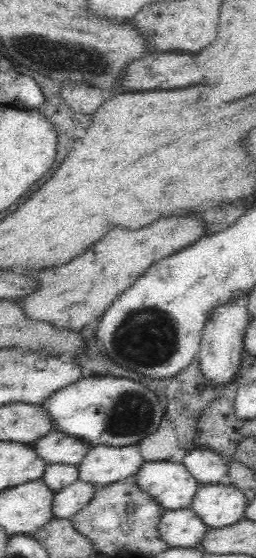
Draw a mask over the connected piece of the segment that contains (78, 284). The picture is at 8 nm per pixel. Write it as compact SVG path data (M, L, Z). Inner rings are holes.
M196 215L158 219L136 231L112 229L70 263L38 271L36 277L40 287L24 299L24 313L26 317L54 323L58 330L68 328L80 332L92 321L92 317L100 317L114 299L118 299L118 295L124 293L152 264L192 245L204 233L204 221Z

